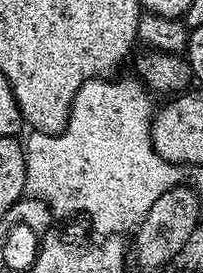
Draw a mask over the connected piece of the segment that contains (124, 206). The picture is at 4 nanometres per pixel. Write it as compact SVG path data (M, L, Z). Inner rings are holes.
M106 77L96 79L88 79L80 85L80 89L76 93L76 97L70 106L70 116L66 122L66 128L63 131L57 131L55 135L50 135L46 131L31 130L30 136L24 139L24 150L26 152L26 191L33 198L42 199L43 202L50 207L55 216L60 215L87 215L90 223L99 231L99 236L114 237L118 231L133 232L139 223L143 223L146 219L148 209L152 209L152 205L156 205L156 201L169 191L175 190L179 186L178 183L182 179L183 168L177 163L169 163L164 157L158 155L158 151L154 148L154 142L150 136L150 128L152 120L156 114L156 103L153 103L151 92L137 78L131 77L123 83L109 83L111 80Z

